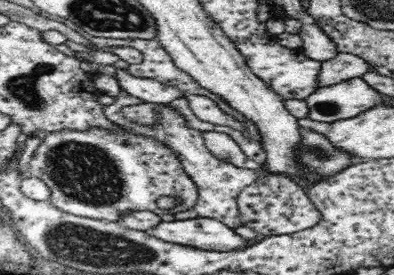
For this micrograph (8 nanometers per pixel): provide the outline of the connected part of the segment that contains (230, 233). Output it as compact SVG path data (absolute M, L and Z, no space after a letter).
M207 218L181 219L161 222L155 228L146 231L165 242L191 246L201 250L229 252L249 246L249 239L241 237L235 229Z

